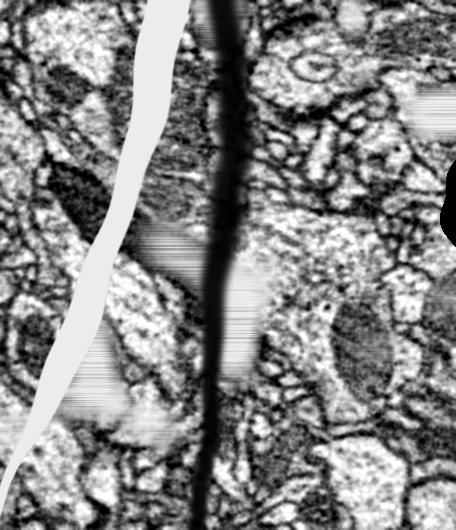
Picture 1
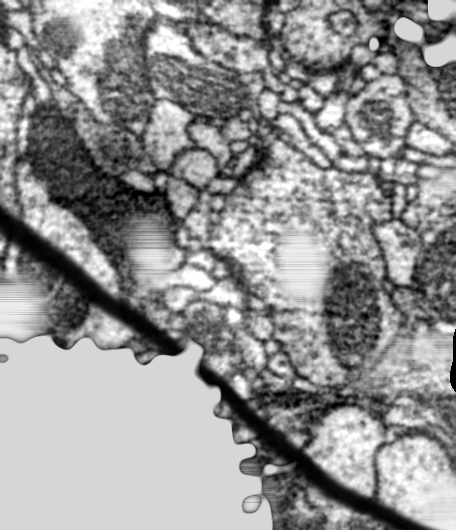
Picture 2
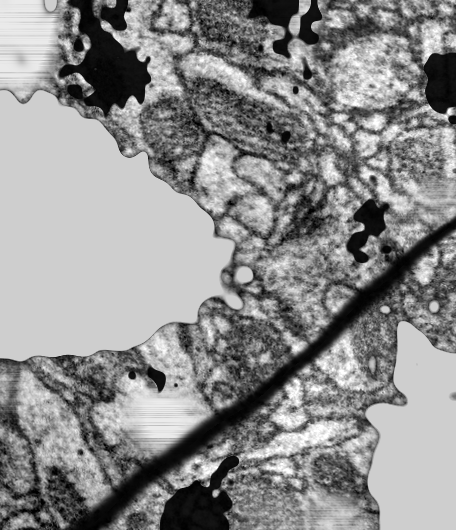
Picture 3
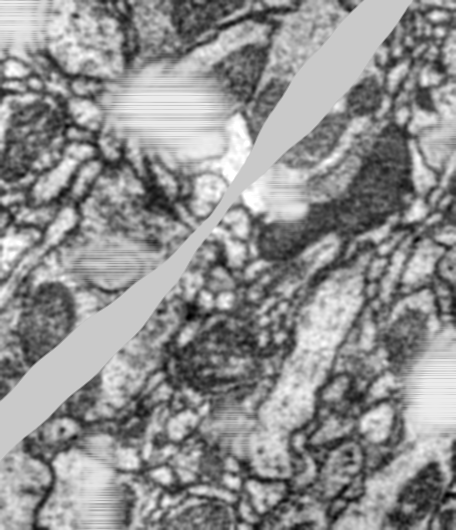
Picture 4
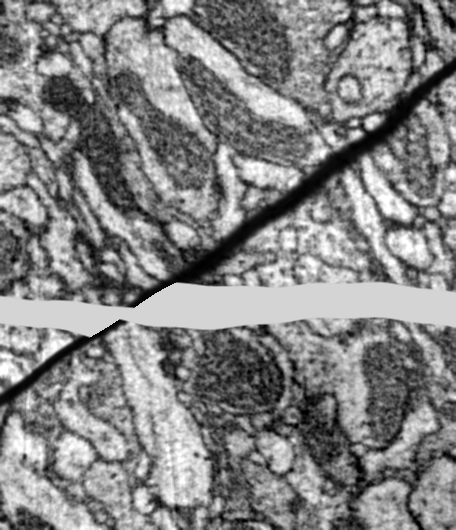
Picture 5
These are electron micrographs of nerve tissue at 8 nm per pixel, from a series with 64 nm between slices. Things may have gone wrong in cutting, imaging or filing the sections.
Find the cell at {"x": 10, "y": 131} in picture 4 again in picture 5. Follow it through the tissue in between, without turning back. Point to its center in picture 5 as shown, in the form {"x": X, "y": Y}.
{"x": 407, "y": 138}

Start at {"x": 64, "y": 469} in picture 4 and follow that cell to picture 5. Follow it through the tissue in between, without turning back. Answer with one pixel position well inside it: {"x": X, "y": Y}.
{"x": 383, "y": 508}

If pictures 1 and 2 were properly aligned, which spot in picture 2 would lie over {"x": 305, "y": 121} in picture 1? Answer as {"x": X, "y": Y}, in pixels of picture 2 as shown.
{"x": 327, "y": 75}

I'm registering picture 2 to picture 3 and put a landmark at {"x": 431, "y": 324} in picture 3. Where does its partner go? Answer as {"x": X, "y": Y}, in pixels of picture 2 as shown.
{"x": 410, "y": 321}

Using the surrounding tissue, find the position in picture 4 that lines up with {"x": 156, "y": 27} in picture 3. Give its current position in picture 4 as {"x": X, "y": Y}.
{"x": 286, "y": 0}

